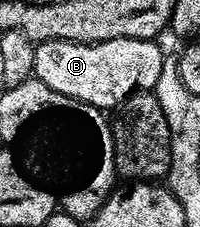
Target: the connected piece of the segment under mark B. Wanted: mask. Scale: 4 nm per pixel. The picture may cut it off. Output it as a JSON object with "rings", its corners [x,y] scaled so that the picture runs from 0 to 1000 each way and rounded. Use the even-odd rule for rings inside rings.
{"rings":[[[265,167],[175,198],[180,282],[170,339],[200,348],[260,405],[360,423],[420,458],[460,458],[515,493],[550,493],[565,467],[605,471],[650,427],[695,405],[765,401],[800,339],[820,220],[790,207],[785,181],[740,167],[585,167],[515,185],[345,185]]]}

